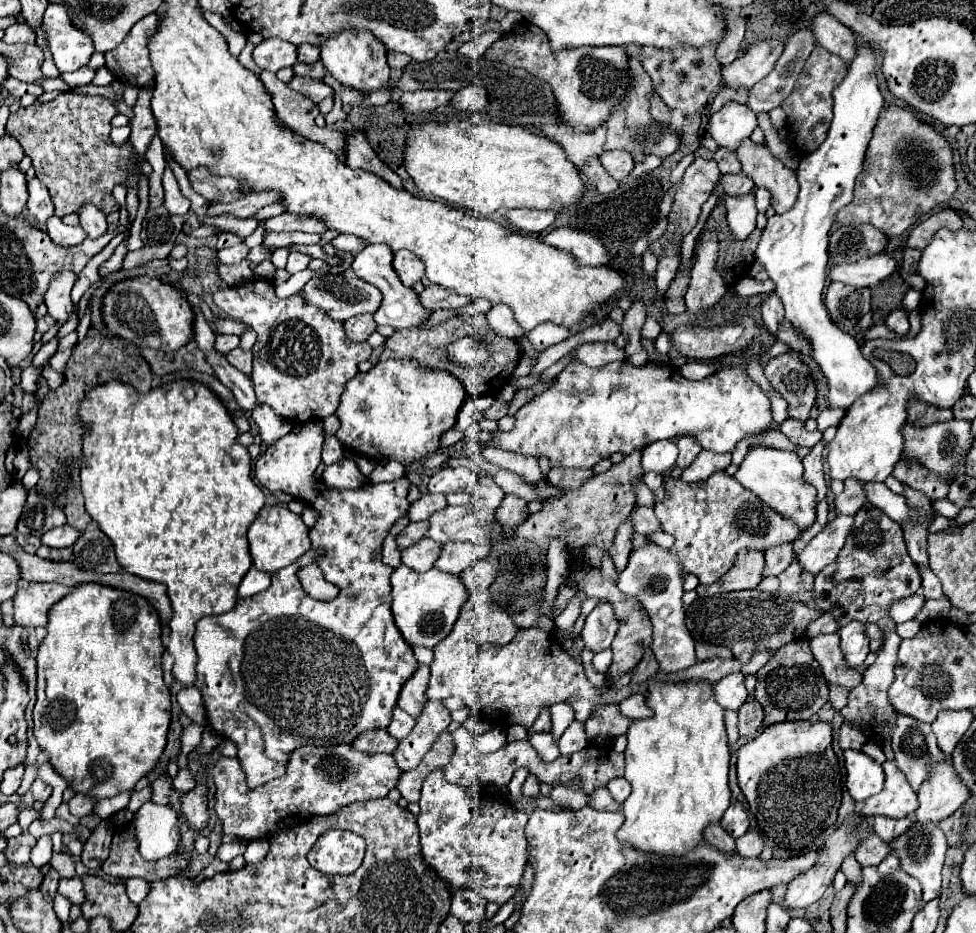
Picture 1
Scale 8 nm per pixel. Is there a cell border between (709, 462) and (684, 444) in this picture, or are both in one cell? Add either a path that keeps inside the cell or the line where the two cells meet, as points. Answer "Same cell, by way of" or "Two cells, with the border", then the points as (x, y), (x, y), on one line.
Two cells, with the border (684, 469), (688, 468), (691, 465), (691, 462), (693, 462), (693, 460), (699, 455), (699, 452), (701, 452), (702, 449)

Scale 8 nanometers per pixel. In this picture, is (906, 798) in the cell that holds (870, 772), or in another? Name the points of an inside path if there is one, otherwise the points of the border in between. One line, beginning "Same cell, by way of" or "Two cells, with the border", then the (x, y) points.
Two cells, with the border (860, 805), (864, 803), (865, 800), (871, 798), (871, 796), (878, 794), (883, 789), (884, 770), (882, 765)

